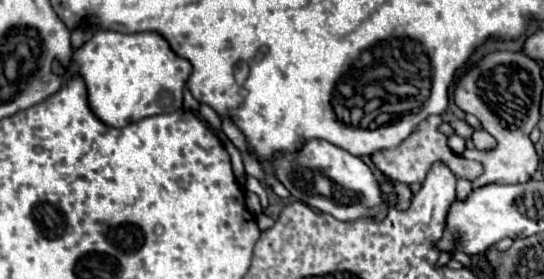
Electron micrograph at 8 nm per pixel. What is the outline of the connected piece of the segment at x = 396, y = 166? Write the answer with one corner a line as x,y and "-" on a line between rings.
428,116
426,120
422,120
422,124
418,124
418,128
398,146
398,148
392,148
392,150
378,150
374,152
372,162
374,166
388,178
388,182
392,184
392,188
396,188
396,180
398,182
406,182
406,184
414,184
414,182
424,182
424,176
428,172
428,168
436,162
436,160
442,160
444,164
450,166
450,170
456,174
456,178
468,178
468,180
474,180
480,176
480,164
474,162
474,160
466,160
466,158
460,158
458,154
454,154
448,144
446,144
446,136
438,132
438,126
440,126
442,118
440,116

